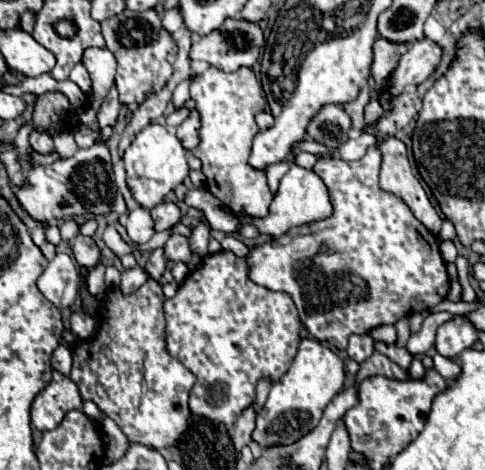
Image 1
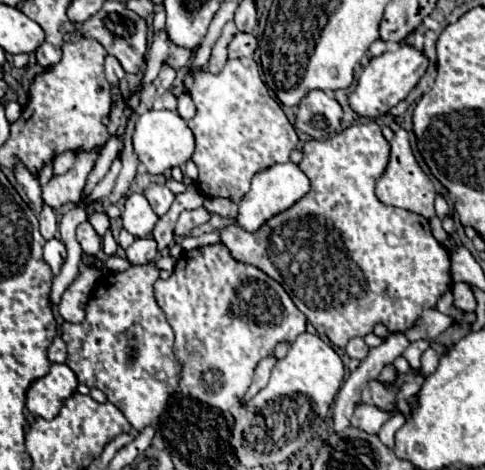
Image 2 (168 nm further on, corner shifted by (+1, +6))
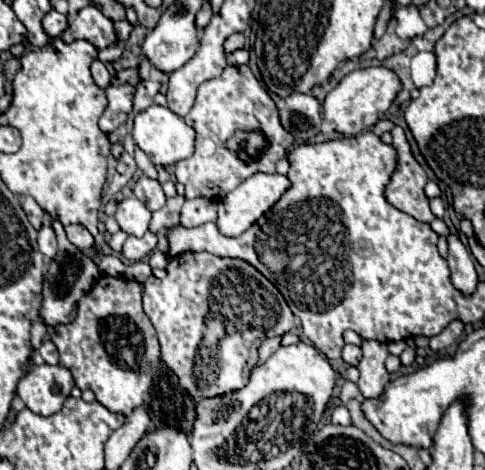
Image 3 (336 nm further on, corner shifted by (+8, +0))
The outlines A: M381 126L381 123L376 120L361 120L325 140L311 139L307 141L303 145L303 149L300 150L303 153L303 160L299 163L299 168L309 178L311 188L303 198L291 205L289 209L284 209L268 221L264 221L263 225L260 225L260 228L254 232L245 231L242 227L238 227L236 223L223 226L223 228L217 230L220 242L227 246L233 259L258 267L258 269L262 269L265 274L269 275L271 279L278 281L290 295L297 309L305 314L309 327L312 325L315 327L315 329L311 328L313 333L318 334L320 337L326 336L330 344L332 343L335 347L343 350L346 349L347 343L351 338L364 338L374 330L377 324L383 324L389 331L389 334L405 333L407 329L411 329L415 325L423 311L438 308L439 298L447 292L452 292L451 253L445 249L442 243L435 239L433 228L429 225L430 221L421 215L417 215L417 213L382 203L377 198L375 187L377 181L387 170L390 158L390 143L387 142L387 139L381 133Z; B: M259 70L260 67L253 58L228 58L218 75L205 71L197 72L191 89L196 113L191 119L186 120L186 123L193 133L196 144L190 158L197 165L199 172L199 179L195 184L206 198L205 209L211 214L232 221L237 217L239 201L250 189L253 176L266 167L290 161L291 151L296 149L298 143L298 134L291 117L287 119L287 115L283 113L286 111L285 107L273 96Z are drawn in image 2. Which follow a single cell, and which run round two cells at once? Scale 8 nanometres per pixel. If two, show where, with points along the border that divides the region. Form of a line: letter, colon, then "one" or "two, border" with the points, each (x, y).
A: one
B: two, border (205, 197), (222, 196), (237, 204)

